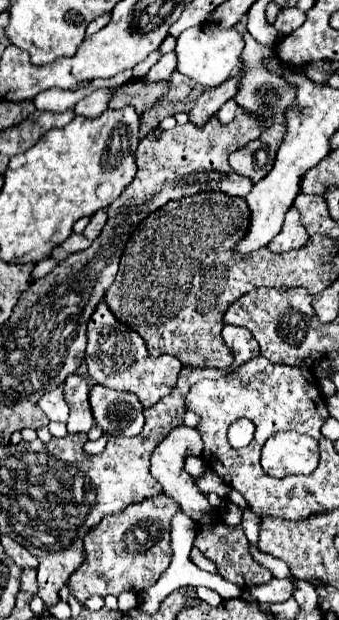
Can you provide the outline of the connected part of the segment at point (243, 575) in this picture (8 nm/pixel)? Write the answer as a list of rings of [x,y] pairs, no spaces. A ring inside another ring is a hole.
[[[222,507],[212,509],[212,525],[200,525],[200,527],[196,529],[194,547],[202,549],[204,557],[208,557],[210,561],[214,561],[214,563],[216,563],[218,573],[220,573],[224,579],[228,579],[230,583],[238,585],[238,587],[250,589],[252,585],[268,583],[274,575],[270,573],[270,569],[262,567],[258,561],[254,561],[254,559],[252,559],[250,545],[248,545],[248,539],[246,539],[246,535],[244,535],[242,525],[236,525],[236,527],[226,525],[226,523],[224,523],[224,519],[222,519],[222,513],[224,513],[224,509],[222,509]]]

